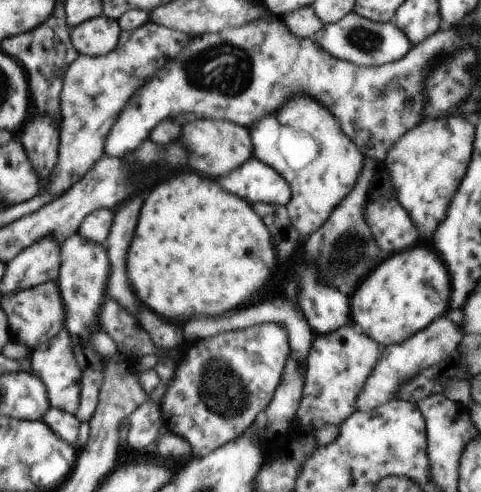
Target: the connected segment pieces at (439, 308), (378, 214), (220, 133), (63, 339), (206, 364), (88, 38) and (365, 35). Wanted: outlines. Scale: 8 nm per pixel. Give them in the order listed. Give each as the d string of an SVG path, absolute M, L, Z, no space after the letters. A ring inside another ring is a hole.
M424 246L392 254L374 272L370 270L366 282L356 288L350 302L354 322L378 344L402 344L424 330L434 318L450 311L452 281L446 268L446 264Z
M384 198L378 204L368 204L366 220L374 232L376 242L388 254L406 250L418 240L416 226L396 200Z
M194 120L184 126L180 142L184 148L188 148L188 164L210 178L226 176L228 172L240 168L241 165L253 156L253 144L247 128L230 124L230 122L218 122L218 120Z
M63 328L55 338L44 342L32 352L29 358L32 364L30 372L38 376L38 379L44 384L51 406L75 416L80 400L81 373L74 354L72 340Z
M261 323L217 333L206 340L198 340L196 344L184 342L182 346L186 349L178 356L174 377L168 382L166 392L159 395L159 407L168 432L185 438L190 443L193 456L202 458L238 438L261 416L281 384L291 351L286 332L276 323Z
M103 14L85 20L69 30L73 47L80 55L108 54L118 44L119 22Z
M352 11L337 23L328 23L316 34L314 40L334 58L358 64L358 66L380 66L406 56L412 47L411 40L394 22L375 23Z

